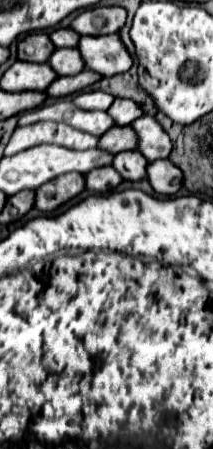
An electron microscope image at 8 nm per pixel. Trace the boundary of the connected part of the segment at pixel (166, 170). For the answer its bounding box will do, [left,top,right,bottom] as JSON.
[147,159,183,195]

